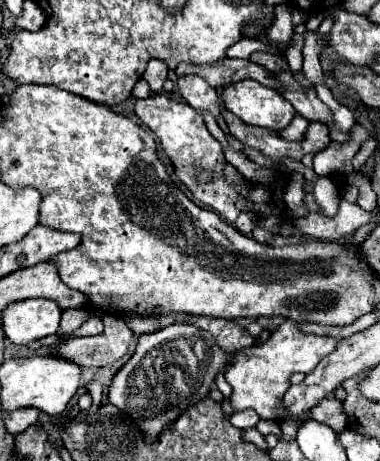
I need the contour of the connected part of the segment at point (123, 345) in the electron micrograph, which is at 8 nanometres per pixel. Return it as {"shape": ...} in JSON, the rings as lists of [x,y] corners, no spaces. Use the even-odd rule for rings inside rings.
{"shape":[[[106,313],[102,321],[104,321],[102,335],[66,339],[60,345],[56,345],[50,353],[82,367],[104,367],[118,361],[128,351],[134,333],[124,325],[120,317]]]}

